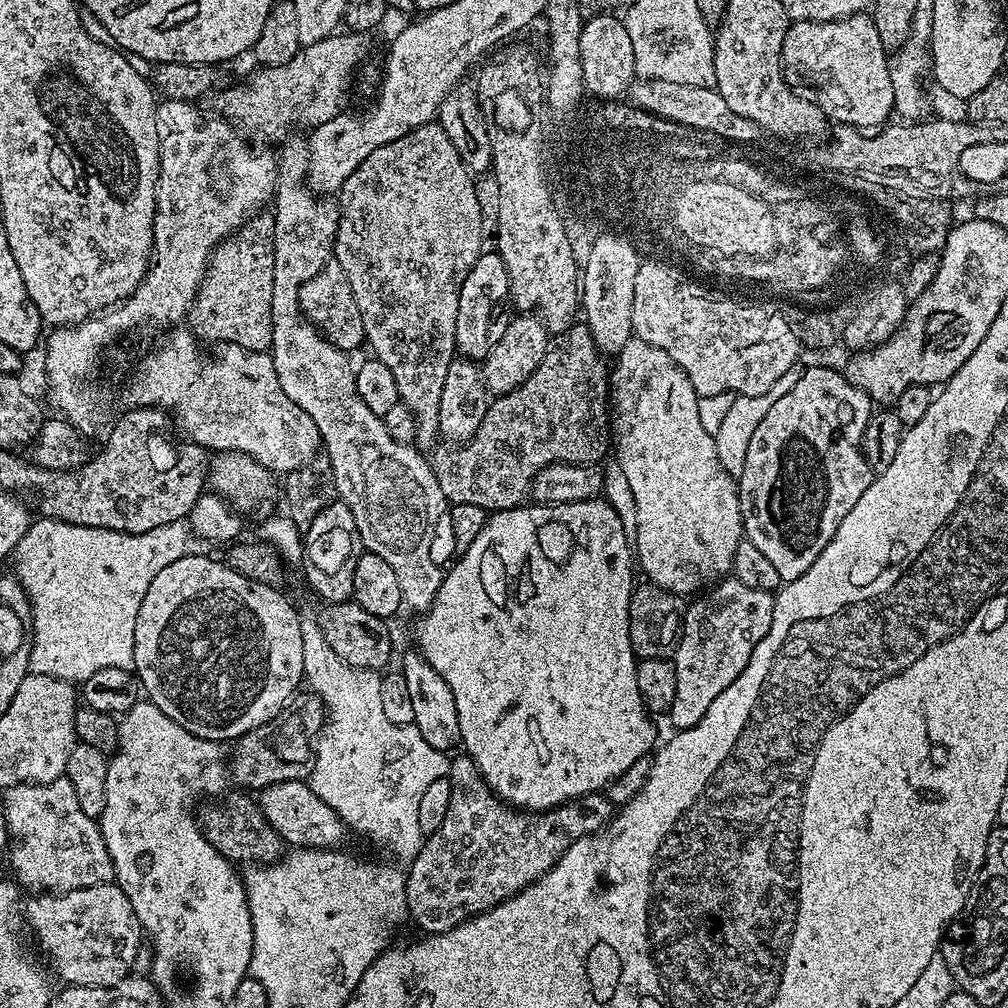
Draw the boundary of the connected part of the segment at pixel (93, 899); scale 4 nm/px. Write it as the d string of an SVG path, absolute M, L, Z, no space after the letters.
M115 882L89 888L72 888L63 894L36 894L28 904L28 924L44 947L50 963L56 967L63 983L78 988L109 988L122 982L131 973L135 954L141 951L142 929L136 923L136 915L130 906L130 898Z

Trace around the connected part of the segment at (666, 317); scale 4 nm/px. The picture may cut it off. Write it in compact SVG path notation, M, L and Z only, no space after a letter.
M645 259L640 265L638 274L634 274L634 306L632 307L632 331L635 339L642 342L650 342L650 346L658 346L658 350L666 350L666 354L670 354L670 358L674 358L676 365L683 370L686 378L690 378L690 382L694 386L696 395L701 398L707 396L720 396L723 392L732 392L736 396L753 396L754 394L766 394L766 390L770 390L770 386L774 386L774 382L778 378L782 378L782 374L786 374L786 370L797 367L796 355L802 352L802 345L798 338L794 336L793 331L786 326L780 313L772 308L763 308L760 304L743 304L740 300L731 300L728 296L723 296L720 292L711 292L708 288L703 288L696 280L691 280L684 272L679 272L676 268L671 268L668 264L663 264L660 260Z

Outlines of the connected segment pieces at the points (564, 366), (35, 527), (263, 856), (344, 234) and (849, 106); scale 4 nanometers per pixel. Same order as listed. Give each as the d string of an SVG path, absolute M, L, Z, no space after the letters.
M573 323L563 333L560 345L553 347L542 358L542 362L514 390L497 396L482 418L476 435L471 440L455 446L437 447L431 453L430 463L442 486L442 494L449 505L469 504L482 506L486 510L519 508L529 499L532 479L547 464L590 464L599 465L610 452L610 368L599 348L596 347L587 324Z
M51 518L33 519L31 526L26 530L26 534L22 534L22 542L18 542L14 553L14 561L16 560L14 575L23 586L25 594L28 596L28 602L32 605L30 621L32 653L28 659L29 673L33 676L49 676L69 682L82 682L86 678L90 678L90 674L98 674L98 670L106 670L107 668L135 669L134 622L138 622L138 606L142 606L142 598L146 598L146 590L150 590L150 582L154 582L154 577L166 566L170 566L170 562L178 562L178 558L197 555L201 551L200 547L202 547L200 537L192 531L191 523L184 520L170 522L166 526L158 526L154 530L146 530L142 534L126 534L105 528L76 526Z
M240 790L232 791L221 795L215 802L209 803L212 804L209 808L204 808L201 812L199 809L198 823L204 831L204 837L216 847L218 854L222 854L227 860L233 861L237 865L275 864L285 851L284 841L280 839L274 826L270 826L270 822L266 822L259 803L253 797L252 800L248 797L251 795Z
M438 122L424 124L421 128L415 128L410 134L374 150L370 158L366 158L346 178L346 182L338 193L340 205L340 221L336 231L336 246L334 259L338 266L342 266L342 274L346 274L346 282L350 282L350 290L354 290L354 302L358 302L358 314L362 314L362 326L364 327L364 339L367 347L372 347L371 355L386 364L387 369L394 374L395 385L398 386L399 403L407 406L416 415L416 443L420 450L428 450L437 443L440 436L440 423L438 422L438 405L442 399L442 385L446 379L446 370L450 370L450 362L457 355L456 351L456 319L458 318L458 298L462 290L462 282L466 282L466 274L478 262L481 252L485 251L484 244L484 212L480 209L480 196L472 185L473 173L469 171L450 142L446 130Z
M871 15L830 22L791 21L782 38L780 62L785 77L793 85L805 84L812 88L811 99L822 101L829 121L861 130L876 130L889 123L888 115L891 117L896 107L888 69L890 56L882 46L882 38L878 38Z

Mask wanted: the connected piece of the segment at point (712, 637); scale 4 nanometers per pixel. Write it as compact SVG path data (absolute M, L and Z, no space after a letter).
M735 578L721 579L715 587L697 595L692 602L689 608L687 605L683 609L678 643L674 649L678 694L674 694L670 719L672 719L673 729L676 730L702 722L702 714L710 710L710 702L714 702L714 698L718 698L718 694L722 694L722 690L726 690L726 686L730 686L730 682L734 682L734 678L738 678L738 674L746 670L746 662L750 662L750 654L754 654L754 646L758 646L758 642L766 638L766 630L770 630L774 610L773 593L754 590L754 586L746 586Z

